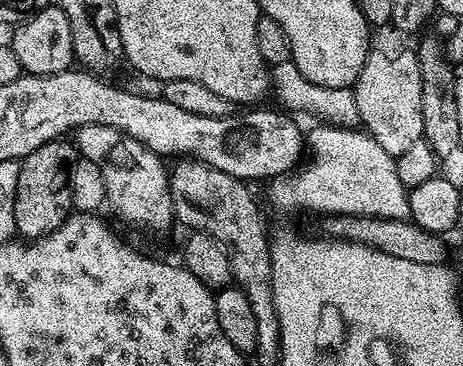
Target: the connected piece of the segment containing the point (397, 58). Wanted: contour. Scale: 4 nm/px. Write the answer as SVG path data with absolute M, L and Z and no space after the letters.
M406 48L399 52L366 53L366 61L352 84L354 101L361 127L369 132L388 154L397 158L404 150L412 147L412 142L422 139L422 119L420 118L420 66L418 53Z

